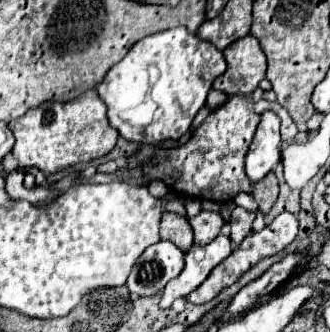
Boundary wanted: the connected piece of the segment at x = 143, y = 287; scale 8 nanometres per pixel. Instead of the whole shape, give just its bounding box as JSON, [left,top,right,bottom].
[126,241,184,295]

